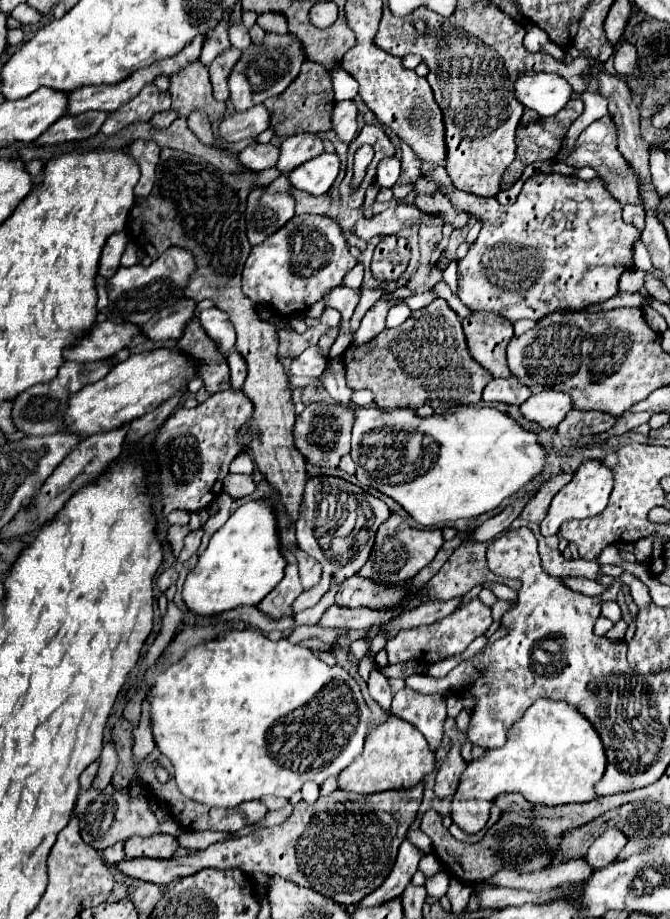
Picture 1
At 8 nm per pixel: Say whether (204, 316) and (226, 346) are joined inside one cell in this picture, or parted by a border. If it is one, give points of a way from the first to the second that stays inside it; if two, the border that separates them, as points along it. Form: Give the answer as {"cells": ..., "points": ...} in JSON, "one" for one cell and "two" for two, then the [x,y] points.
{"cells":"one","points":[[211,324]]}

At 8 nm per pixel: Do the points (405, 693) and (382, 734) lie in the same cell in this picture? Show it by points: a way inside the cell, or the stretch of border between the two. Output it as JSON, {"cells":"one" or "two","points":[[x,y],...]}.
{"cells":"two","points":[[390,714],[414,725],[422,733],[422,736],[425,736],[429,749],[434,752]]}

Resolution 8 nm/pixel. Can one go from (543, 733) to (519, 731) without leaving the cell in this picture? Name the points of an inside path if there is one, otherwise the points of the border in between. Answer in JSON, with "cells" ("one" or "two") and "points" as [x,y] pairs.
{"cells":"one","points":[[531,733]]}

